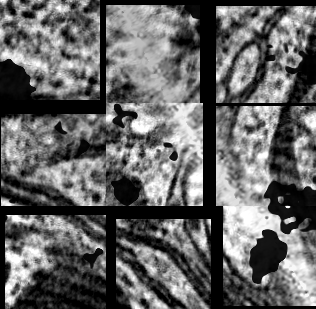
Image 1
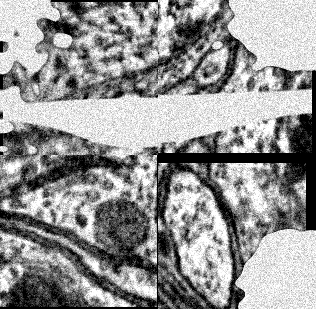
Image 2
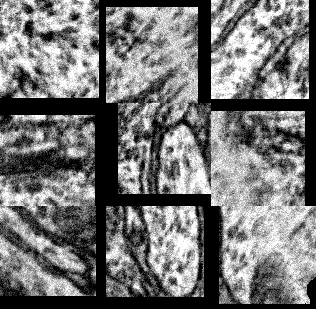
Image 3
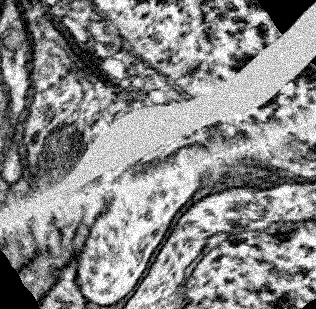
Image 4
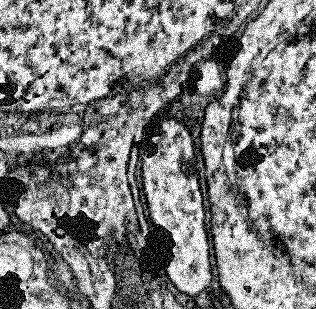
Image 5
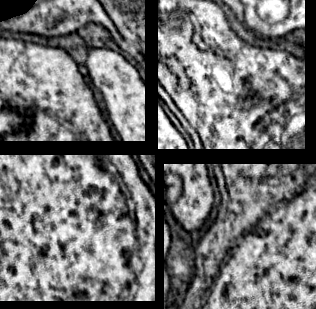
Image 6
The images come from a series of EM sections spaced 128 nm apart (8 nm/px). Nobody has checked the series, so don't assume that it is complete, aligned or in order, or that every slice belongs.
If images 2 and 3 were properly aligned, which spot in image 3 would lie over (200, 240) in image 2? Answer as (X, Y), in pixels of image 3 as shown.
(176, 227)

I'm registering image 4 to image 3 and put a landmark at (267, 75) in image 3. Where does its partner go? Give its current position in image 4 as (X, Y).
(314, 239)

